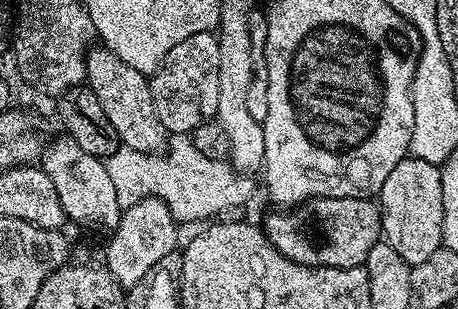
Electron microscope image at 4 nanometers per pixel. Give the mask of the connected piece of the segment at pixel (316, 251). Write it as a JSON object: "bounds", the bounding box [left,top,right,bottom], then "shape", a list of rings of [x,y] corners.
{"bounds":[261,197,383,267],"shape":[[[325,197],[309,199],[294,209],[275,209],[261,223],[271,244],[285,257],[306,267],[362,267],[369,249],[381,242],[383,222],[378,202],[374,198]]]}

